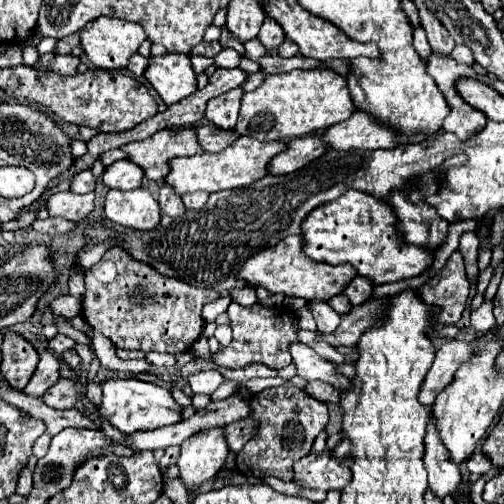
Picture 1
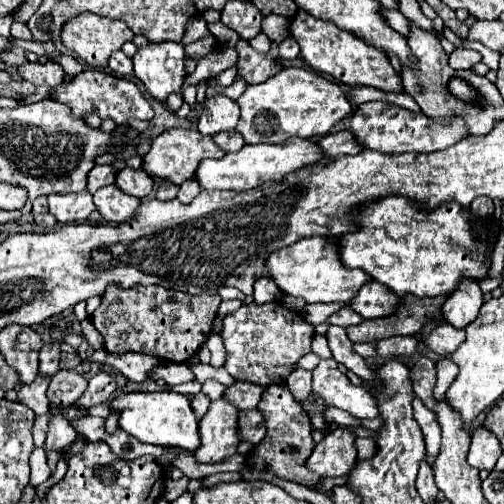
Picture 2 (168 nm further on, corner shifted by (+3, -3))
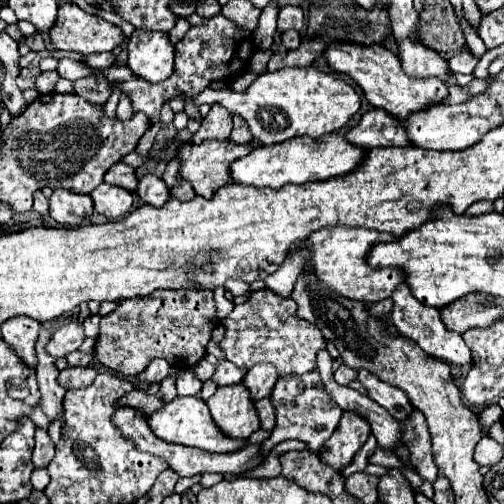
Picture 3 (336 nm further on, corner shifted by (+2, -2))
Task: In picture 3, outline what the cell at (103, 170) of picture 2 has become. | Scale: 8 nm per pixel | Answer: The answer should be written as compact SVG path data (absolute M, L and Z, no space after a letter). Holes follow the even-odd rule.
M117 162L115 166L111 166L103 178L107 184L115 184L121 186L125 190L135 190L137 186L137 178L135 178L135 170L131 166L125 166L123 162Z

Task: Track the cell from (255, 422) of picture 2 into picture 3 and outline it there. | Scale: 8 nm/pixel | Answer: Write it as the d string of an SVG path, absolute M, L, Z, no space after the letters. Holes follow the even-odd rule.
M269 398L257 400L257 402L255 402L255 410L257 410L259 422L261 422L261 430L271 432L271 430L275 428L275 410L273 410L273 406L271 406L271 400L269 400Z

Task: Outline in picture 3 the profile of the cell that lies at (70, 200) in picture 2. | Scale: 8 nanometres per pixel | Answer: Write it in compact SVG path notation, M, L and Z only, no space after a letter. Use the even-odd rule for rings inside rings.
M53 190L51 196L51 218L55 218L61 226L79 226L93 214L93 200L89 196L81 196L69 190Z

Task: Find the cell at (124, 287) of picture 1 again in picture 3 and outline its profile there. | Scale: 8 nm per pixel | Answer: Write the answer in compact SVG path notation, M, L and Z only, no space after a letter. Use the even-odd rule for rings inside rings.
M155 290L155 294L149 294L147 298L119 302L111 314L101 318L95 354L103 366L123 376L137 376L153 358L165 358L175 368L193 368L205 356L205 346L211 340L211 332L217 324L219 320L215 314L213 290Z

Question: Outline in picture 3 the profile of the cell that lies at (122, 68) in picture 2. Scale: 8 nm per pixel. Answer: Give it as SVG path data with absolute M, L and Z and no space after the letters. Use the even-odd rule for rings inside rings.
M111 52L107 54L93 54L93 56L87 56L83 60L87 66L93 66L93 68L109 68L115 64L115 56Z

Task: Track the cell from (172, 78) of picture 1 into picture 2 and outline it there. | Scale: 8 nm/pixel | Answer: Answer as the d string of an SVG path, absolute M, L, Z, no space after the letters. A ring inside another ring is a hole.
M148 43L136 51L132 61L134 75L160 101L166 101L184 83L184 47L180 43Z

